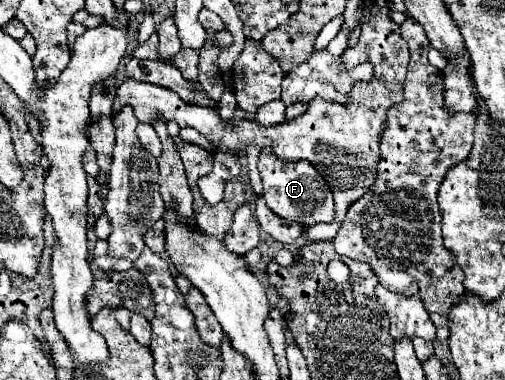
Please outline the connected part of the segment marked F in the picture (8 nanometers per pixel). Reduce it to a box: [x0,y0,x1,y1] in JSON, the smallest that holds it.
[259,149,333,225]

